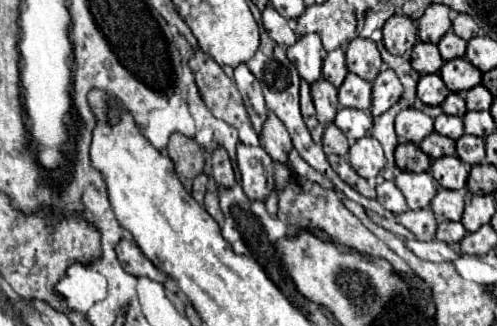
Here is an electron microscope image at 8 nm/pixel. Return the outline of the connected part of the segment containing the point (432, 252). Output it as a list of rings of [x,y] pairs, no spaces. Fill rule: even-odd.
[[[406,240],[404,244],[422,260],[432,260],[432,262],[450,262],[454,258],[458,258],[458,254],[440,240],[430,240],[430,242],[418,242],[418,240]]]

